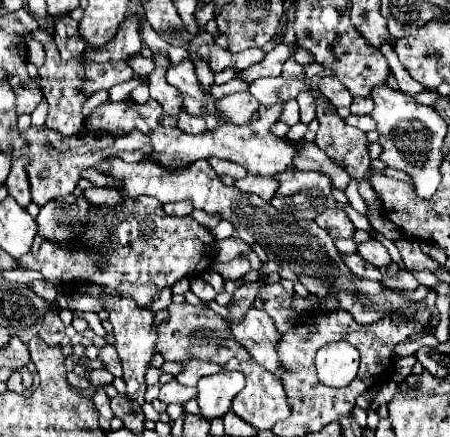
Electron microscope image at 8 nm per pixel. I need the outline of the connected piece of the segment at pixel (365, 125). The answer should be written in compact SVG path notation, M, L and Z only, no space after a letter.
M349 115L349 117L345 119L345 123L347 123L347 125L357 127L357 129L361 129L361 131L365 131L365 133L369 133L369 131L373 131L373 129L375 129L375 121L373 121L369 115L363 115L363 117Z

